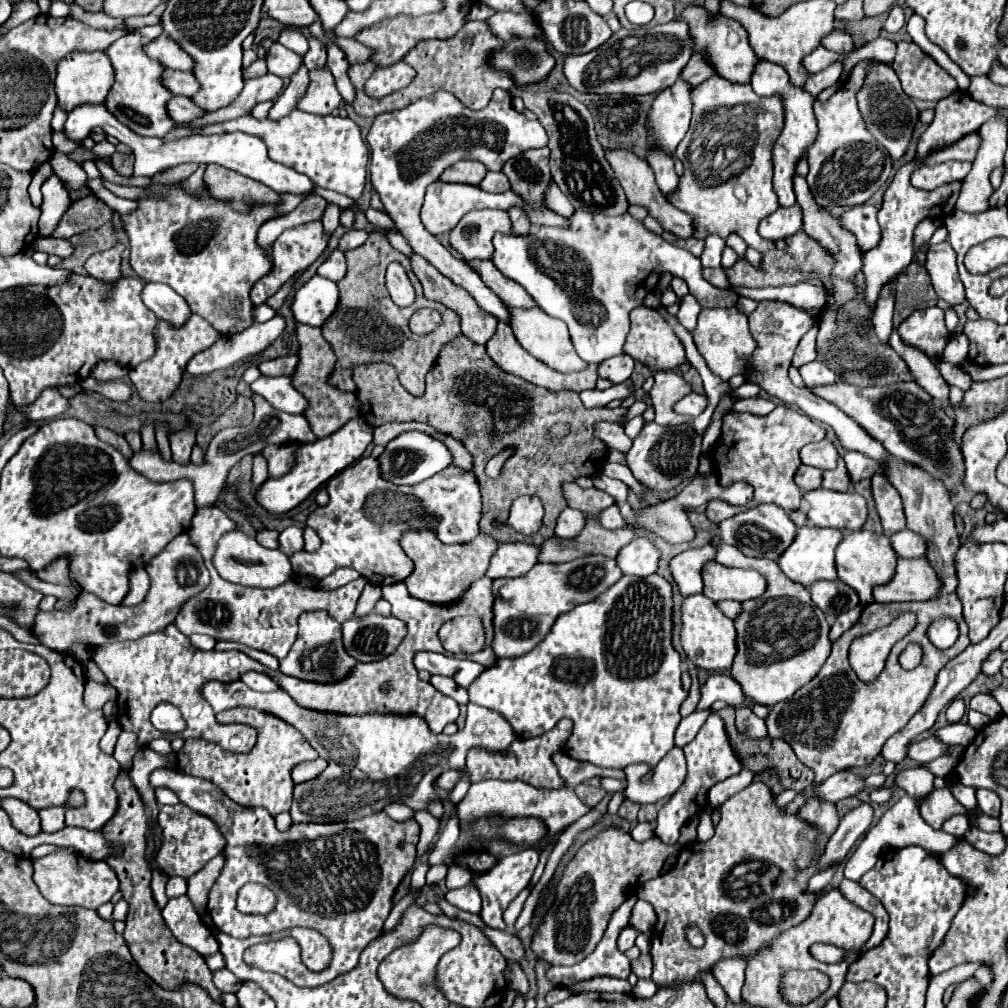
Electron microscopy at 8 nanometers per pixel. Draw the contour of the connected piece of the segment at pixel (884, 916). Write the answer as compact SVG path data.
M844 878L844 880L840 882L838 890L840 890L840 894L842 894L844 898L848 898L848 900L854 902L854 904L858 904L862 910L868 910L868 912L876 918L876 936L872 936L862 950L868 950L868 948L880 944L882 938L884 938L886 932L888 932L888 912L884 910L884 906L882 906L868 890L864 890L858 882L852 882L852 880L846 880L846 878Z

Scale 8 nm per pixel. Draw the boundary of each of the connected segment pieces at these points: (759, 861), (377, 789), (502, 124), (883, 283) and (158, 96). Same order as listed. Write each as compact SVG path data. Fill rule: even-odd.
M756 782L730 796L720 806L720 822L714 836L708 842L686 844L672 870L644 882L636 890L638 898L652 902L658 916L652 932L652 980L658 986L698 980L698 974L710 970L718 960L734 954L752 956L782 930L804 922L816 896L796 890L792 870L796 870L796 858L804 858L808 850L812 850L808 826L772 806L772 794L766 784ZM772 904L782 906L778 916L768 912ZM692 924L698 926L706 940L700 948L694 948L686 938L686 930Z
M208 682L202 690L214 712L224 712L236 706L258 708L274 714L294 726L320 754L328 760L328 768L304 784L294 786L290 816L294 822L346 822L360 816L380 812L390 802L402 802L412 810L424 810L426 802L441 801L434 796L432 782L446 770L463 771L468 748L480 746L486 750L504 750L514 742L516 734L502 714L467 704L466 726L452 736L434 734L418 714L330 714L306 710L292 698L278 706L278 696L288 696L282 688L274 692L256 692L244 682Z
M496 88L492 100L482 110L470 110L454 94L444 90L424 96L402 110L376 116L368 136L370 146L370 178L372 186L380 194L380 200L394 220L398 232L406 238L410 248L424 256L434 268L438 268L448 280L464 288L476 304L496 320L510 326L508 306L482 282L480 274L464 260L450 254L436 236L432 236L420 222L420 206L424 202L426 186L436 182L438 176L458 160L480 160L488 170L500 172L504 162L532 148L546 148L548 136L540 122L526 120L512 106L512 94ZM408 204L408 208L404 208Z
M908 162L904 164L894 180L890 182L888 190L884 192L884 202L882 208L878 210L878 224L882 228L882 242L876 250L870 250L868 254L864 254L864 266L862 266L862 274L864 274L864 286L862 286L862 298L866 302L866 306L874 312L876 310L876 302L882 294L882 290L896 282L896 278L908 268L908 264L912 262L914 254L912 254L912 234L916 224L928 216L928 212L950 212L954 210L958 192L960 192L960 182L936 188L936 190L918 190L910 184L910 174L912 174L912 166L916 166L916 162Z
M128 32L120 40L116 40L110 48L106 48L104 54L108 56L114 68L114 84L104 102L108 112L112 112L118 118L118 122L122 122L124 126L128 126L132 132L140 136L158 136L158 138L166 136L174 126L174 122L168 118L164 110L172 94L168 94L164 86L160 86L160 74L164 66L156 60L150 60L144 54L140 32Z

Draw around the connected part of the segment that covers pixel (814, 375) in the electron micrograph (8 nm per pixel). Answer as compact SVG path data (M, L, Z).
M814 360L814 362L806 364L806 366L802 366L802 368L800 368L800 376L804 378L806 386L810 386L812 390L814 390L816 386L828 386L828 384L836 382L836 378L838 378L826 364L822 364L822 362L818 362L818 360Z

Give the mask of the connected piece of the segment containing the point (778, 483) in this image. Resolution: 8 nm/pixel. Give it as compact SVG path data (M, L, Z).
M776 406L768 416L756 414L726 414L724 424L728 424L734 432L734 448L724 454L724 462L716 466L718 482L748 482L754 488L754 498L744 506L732 506L723 501L711 501L706 514L712 522L720 522L724 518L732 518L738 514L772 502L782 506L786 512L798 510L802 502L802 490L794 484L794 472L800 466L800 448L810 442L818 442L824 438L824 428L818 422L812 422L808 416L790 406Z

